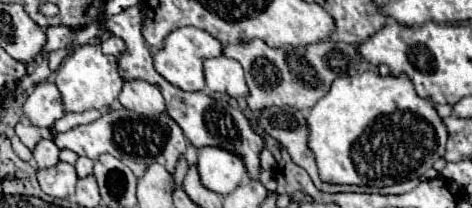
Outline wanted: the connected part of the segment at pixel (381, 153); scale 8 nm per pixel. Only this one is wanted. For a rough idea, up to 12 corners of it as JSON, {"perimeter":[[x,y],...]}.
{"perimeter":[[407,76],[337,78],[307,116],[329,184],[393,186],[447,128]]}

